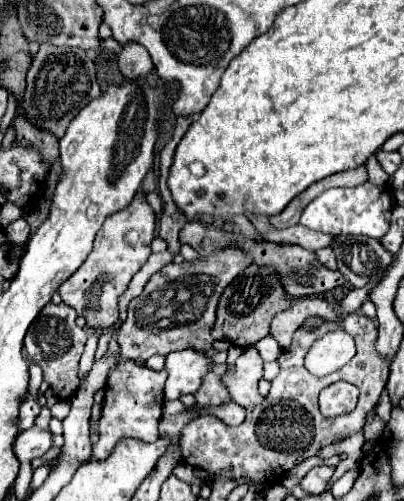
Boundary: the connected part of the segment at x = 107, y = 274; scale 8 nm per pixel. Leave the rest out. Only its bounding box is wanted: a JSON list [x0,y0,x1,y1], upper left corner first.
[59,192,155,334]

